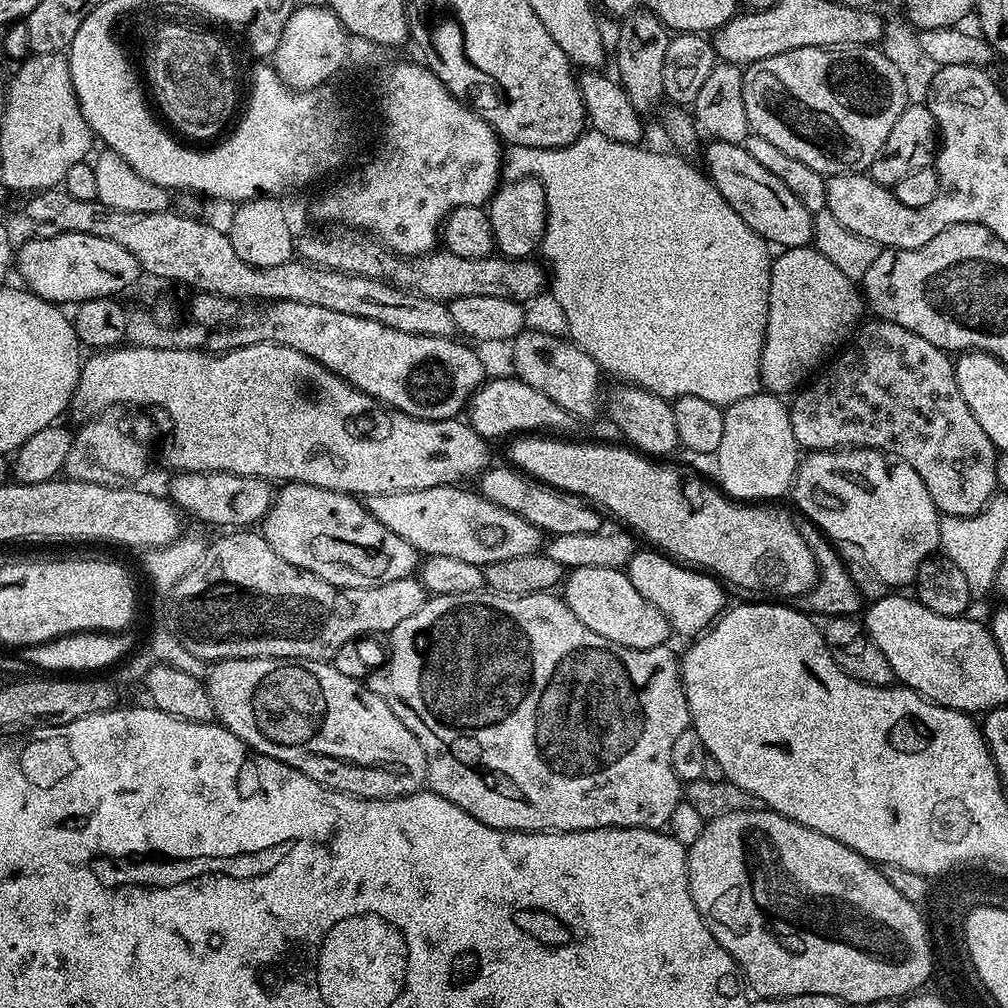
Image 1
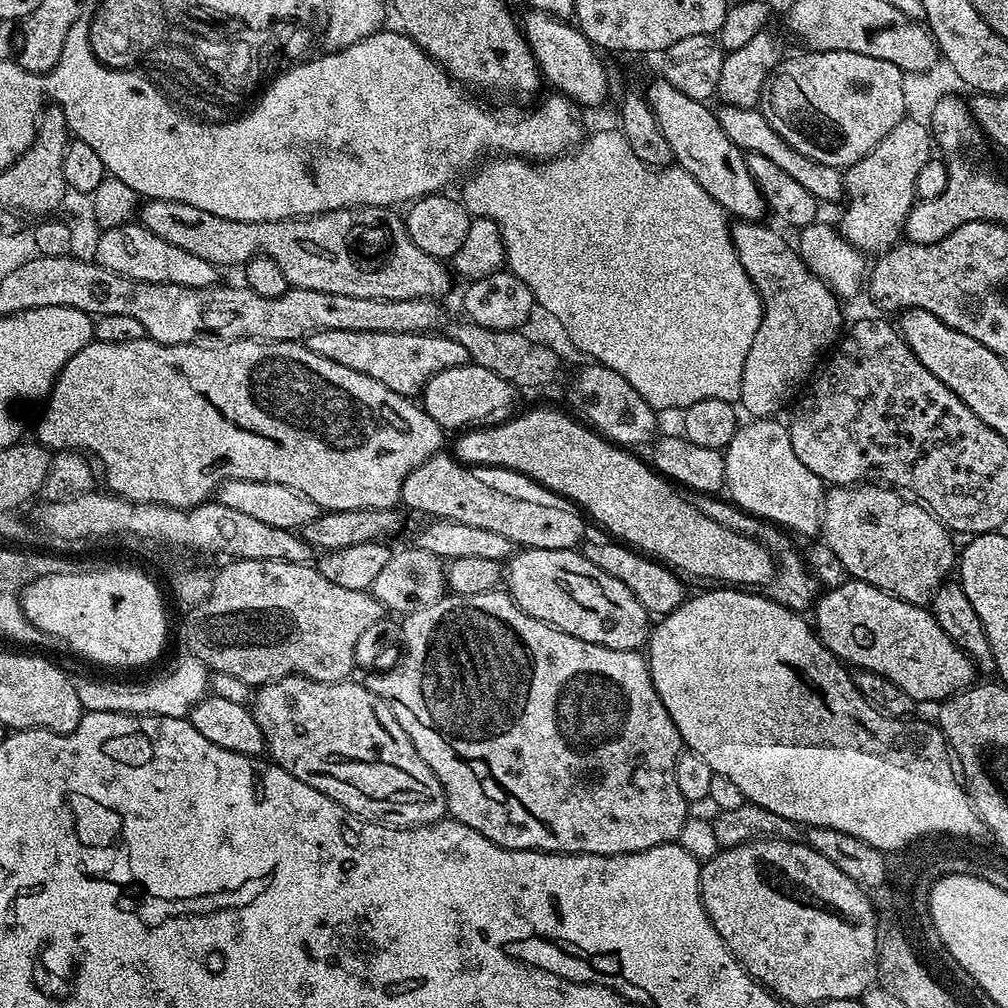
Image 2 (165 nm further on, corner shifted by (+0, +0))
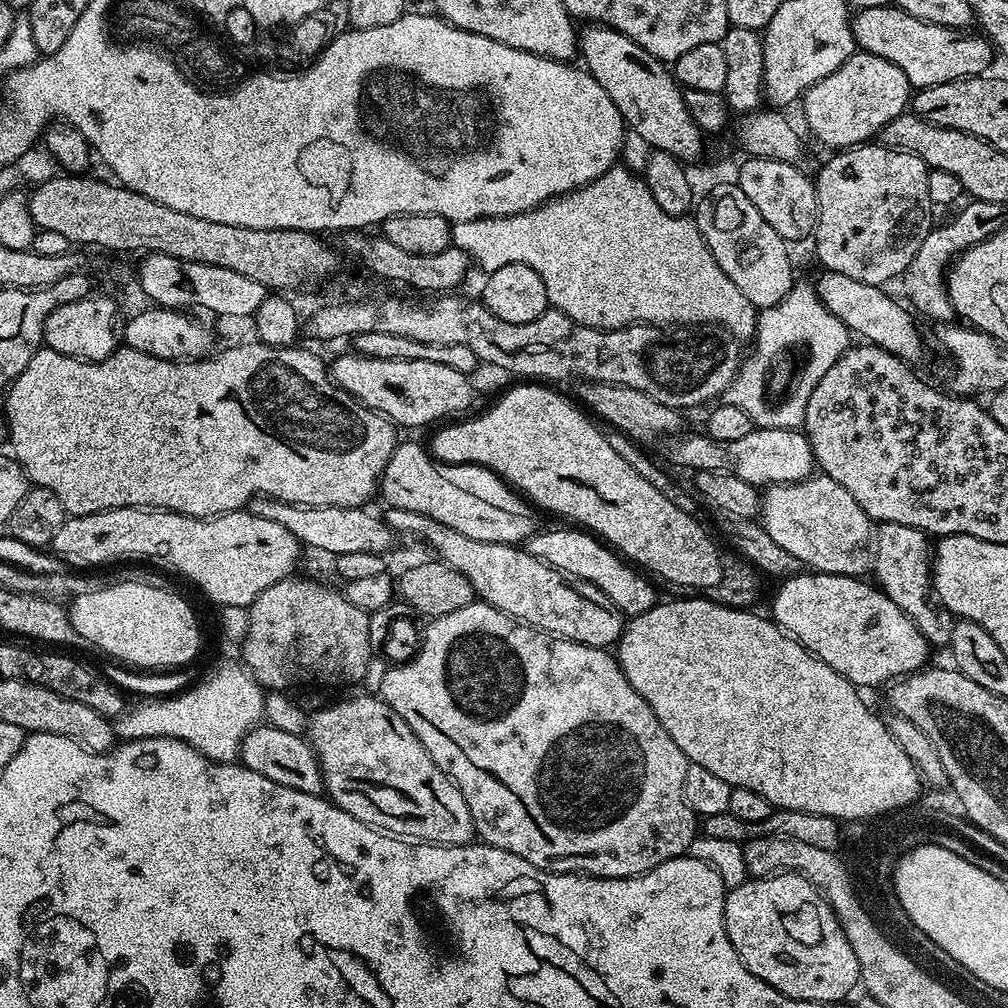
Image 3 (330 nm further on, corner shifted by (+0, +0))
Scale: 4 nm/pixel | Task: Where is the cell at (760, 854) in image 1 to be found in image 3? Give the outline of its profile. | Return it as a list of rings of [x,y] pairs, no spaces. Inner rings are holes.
[[[777,872],[771,876],[749,878],[731,889],[724,897],[724,925],[734,950],[750,974],[762,978],[762,982],[790,998],[832,1006],[835,1000],[846,999],[852,987],[860,984],[858,958],[842,930],[840,919],[820,889],[799,872]]]

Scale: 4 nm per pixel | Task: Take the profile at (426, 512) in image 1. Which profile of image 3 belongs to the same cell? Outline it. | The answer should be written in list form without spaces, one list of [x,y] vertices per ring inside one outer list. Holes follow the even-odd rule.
[[[111,508],[110,510],[102,510],[94,514],[86,514],[85,516],[68,516],[64,524],[58,530],[58,534],[54,534],[50,545],[51,551],[60,558],[65,565],[71,566],[76,570],[88,570],[91,564],[112,564],[115,560],[149,560],[149,565],[155,566],[157,569],[166,570],[169,568],[172,572],[177,572],[180,576],[185,576],[190,583],[196,588],[201,588],[210,599],[216,603],[216,606],[238,606],[247,608],[254,602],[254,598],[258,594],[262,594],[262,590],[266,590],[270,586],[274,586],[274,582],[282,582],[289,579],[293,575],[292,572],[296,568],[296,559],[302,553],[302,545],[298,538],[294,538],[294,534],[290,534],[290,530],[286,530],[286,526],[282,526],[278,522],[274,522],[270,518],[262,518],[255,516],[250,510],[241,510],[238,512],[224,512],[220,516],[209,516],[201,518],[198,516],[183,516],[180,512],[166,512],[163,510],[153,510],[151,508]]]

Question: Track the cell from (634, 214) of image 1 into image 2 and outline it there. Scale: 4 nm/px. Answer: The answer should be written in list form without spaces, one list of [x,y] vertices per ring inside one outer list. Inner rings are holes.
[[[612,128],[605,132],[596,132],[593,136],[591,133],[575,150],[543,162],[506,155],[485,159],[463,181],[464,189],[458,192],[458,199],[469,216],[490,218],[495,222],[502,234],[507,271],[522,278],[522,282],[530,286],[533,301],[550,310],[562,322],[575,351],[580,354],[585,352],[589,361],[605,364],[610,370],[622,374],[622,378],[626,378],[626,382],[630,382],[630,386],[634,386],[634,390],[642,394],[642,398],[651,408],[686,409],[694,402],[702,402],[706,398],[718,398],[722,402],[739,401],[742,366],[746,366],[746,354],[750,354],[754,334],[758,334],[764,308],[760,304],[756,287],[750,282],[746,270],[742,270],[742,262],[738,262],[738,254],[732,241],[730,217],[724,207],[714,202],[714,198],[710,198],[710,194],[706,194],[706,190],[702,190],[702,186],[698,186],[696,179],[684,168],[653,168],[652,165],[642,162],[642,158],[638,158],[638,154],[630,150],[630,142],[626,142],[624,133]]]

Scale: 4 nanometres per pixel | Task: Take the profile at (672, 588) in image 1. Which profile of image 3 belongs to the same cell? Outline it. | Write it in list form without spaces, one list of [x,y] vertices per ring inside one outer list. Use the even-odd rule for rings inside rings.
[[[576,526],[564,527],[568,528],[533,532],[526,541],[527,552],[534,558],[546,562],[551,568],[557,568],[569,578],[589,580],[591,584],[598,586],[598,590],[602,590],[602,594],[606,594],[606,598],[610,598],[613,606],[625,617],[641,616],[656,607],[656,588],[639,567],[633,566],[593,533]]]

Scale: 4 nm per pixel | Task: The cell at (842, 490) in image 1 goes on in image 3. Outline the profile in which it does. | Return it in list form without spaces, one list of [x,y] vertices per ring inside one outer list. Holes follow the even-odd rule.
[[[880,524],[878,528],[878,547],[874,552],[871,571],[876,572],[875,583],[880,591],[892,599],[918,626],[918,630],[928,640],[929,645],[936,644],[941,650],[947,649],[956,620],[952,611],[938,598],[932,584],[933,549],[929,537],[918,528],[901,524]]]

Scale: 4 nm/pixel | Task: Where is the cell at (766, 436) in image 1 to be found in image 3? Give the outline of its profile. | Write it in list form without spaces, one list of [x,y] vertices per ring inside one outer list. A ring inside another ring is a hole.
[[[813,474],[796,484],[765,487],[760,516],[770,538],[798,558],[805,569],[859,577],[871,569],[874,559],[873,521],[869,520],[862,506],[854,502],[851,494],[828,476]]]

